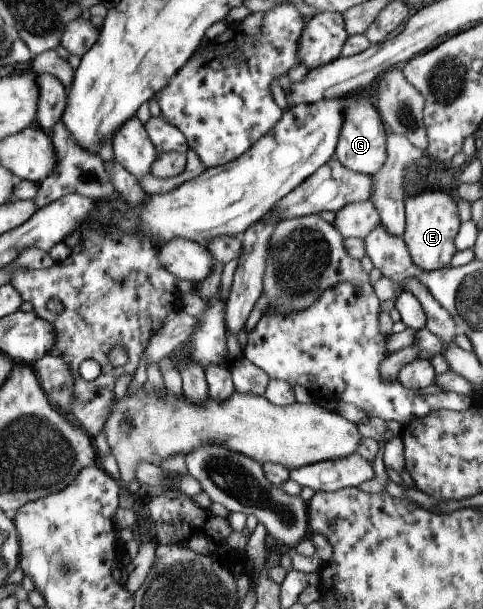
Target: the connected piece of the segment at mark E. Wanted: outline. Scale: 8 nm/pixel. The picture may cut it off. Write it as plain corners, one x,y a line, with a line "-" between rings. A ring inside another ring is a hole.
426,189
416,193
416,196
408,196
405,201
405,233
402,239
414,266
424,274
449,267
452,257
457,253
455,238
460,225
457,203
445,191

